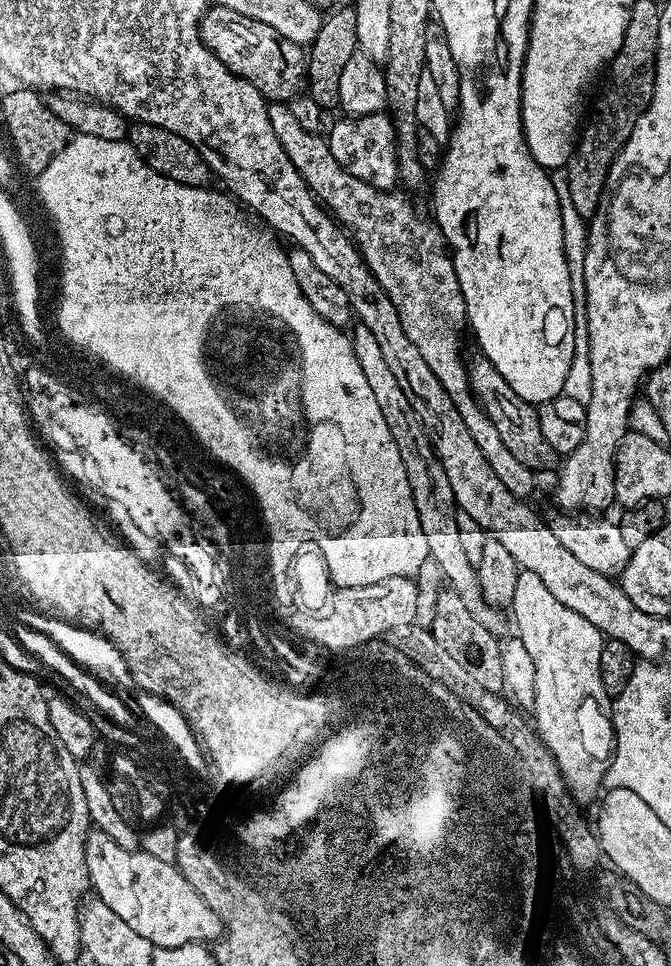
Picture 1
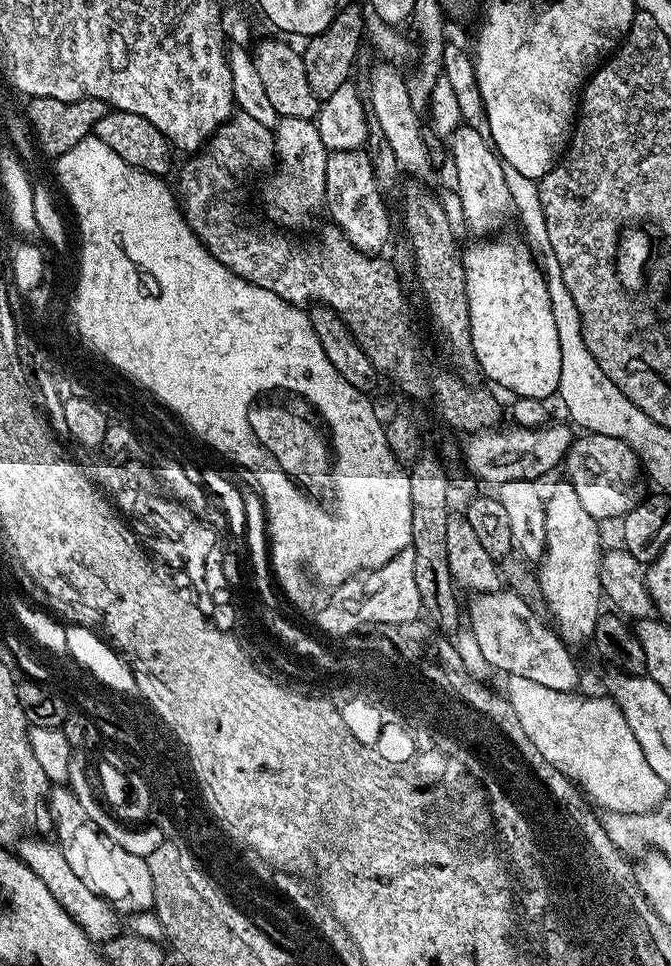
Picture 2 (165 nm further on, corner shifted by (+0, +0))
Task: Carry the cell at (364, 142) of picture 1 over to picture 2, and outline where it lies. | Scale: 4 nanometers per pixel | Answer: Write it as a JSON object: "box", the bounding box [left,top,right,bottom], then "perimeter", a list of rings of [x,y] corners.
{"box":[324,149,392,254],"perimeter":[[[352,149],[349,152],[333,152],[326,162],[326,186],[324,204],[337,224],[339,231],[360,252],[380,254],[392,236],[392,220],[388,217],[385,193],[375,180],[374,166],[367,151]]]}

